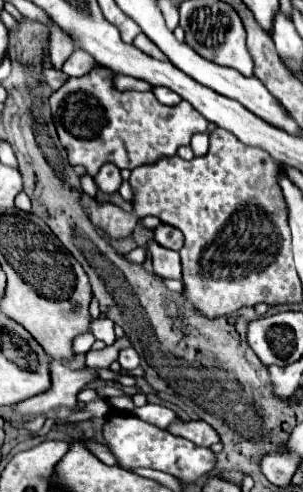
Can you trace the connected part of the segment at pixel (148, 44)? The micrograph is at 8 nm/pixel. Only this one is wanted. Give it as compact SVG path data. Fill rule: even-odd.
M139 33L137 37L135 37L135 41L133 41L133 45L139 49L139 51L143 51L145 55L149 55L149 57L157 57L157 59L167 59L167 57L163 57L163 53L161 53L161 49L159 47L155 47L155 43L145 35L145 33Z

